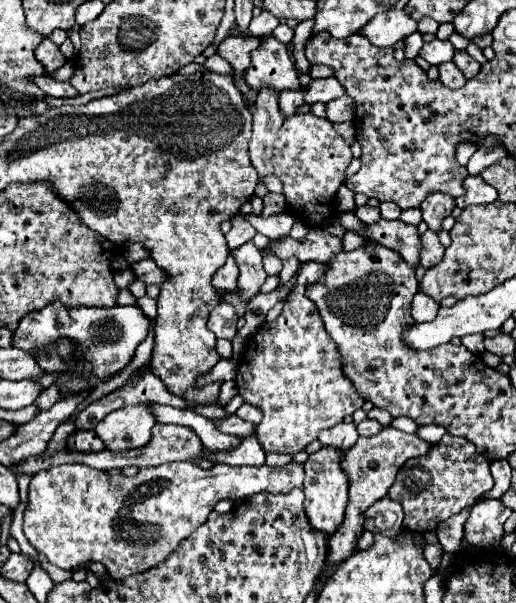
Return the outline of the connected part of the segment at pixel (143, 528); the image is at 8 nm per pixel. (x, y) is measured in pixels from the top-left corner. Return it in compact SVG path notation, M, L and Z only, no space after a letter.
M166 462L162 466L140 468L138 474L130 478L114 472L94 470L82 464L64 464L58 468L48 468L30 480L30 504L24 514L24 534L50 564L62 570L74 570L84 562L100 562L106 566L112 578L124 580L166 560L166 556L170 556L170 552L174 552L174 548L178 548L178 544L206 520L218 500L242 500L260 492L288 494L292 488L300 488L302 480L304 466L298 462L290 462L284 468L274 468L268 464L216 464L210 470L202 470L196 462Z

